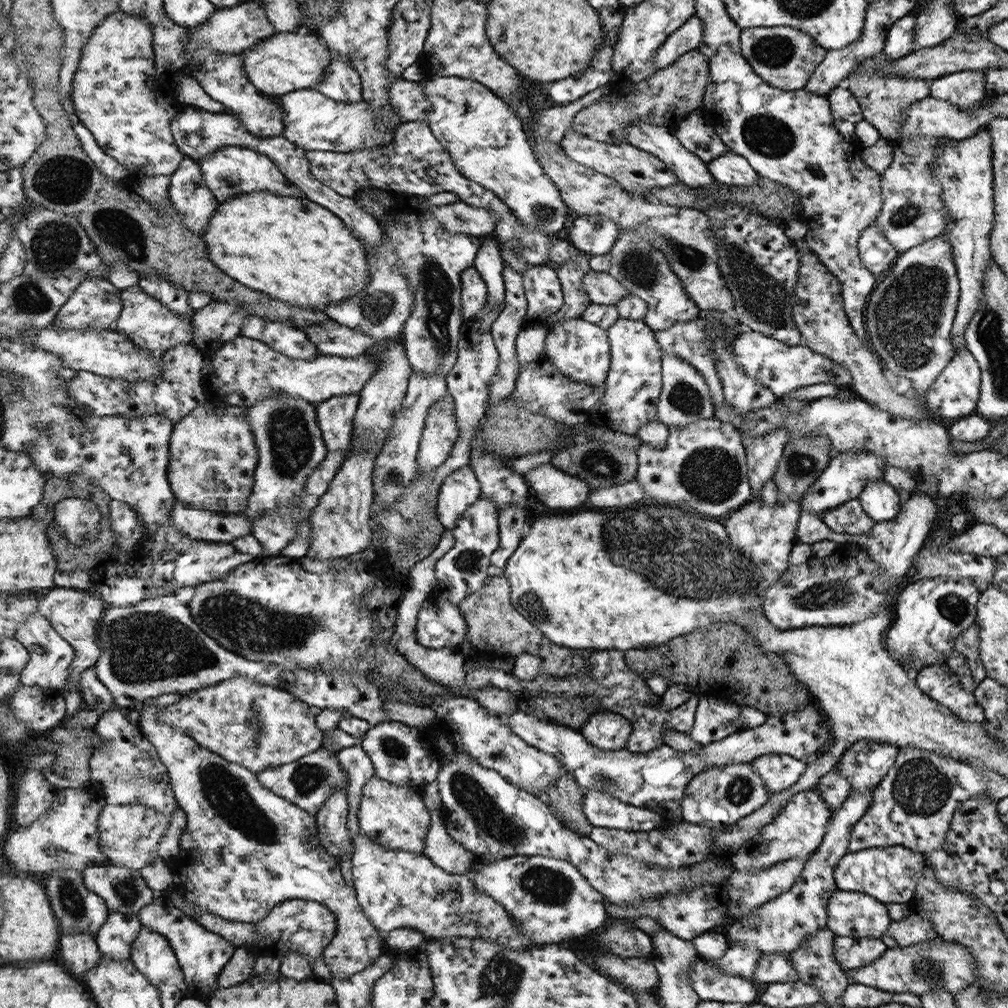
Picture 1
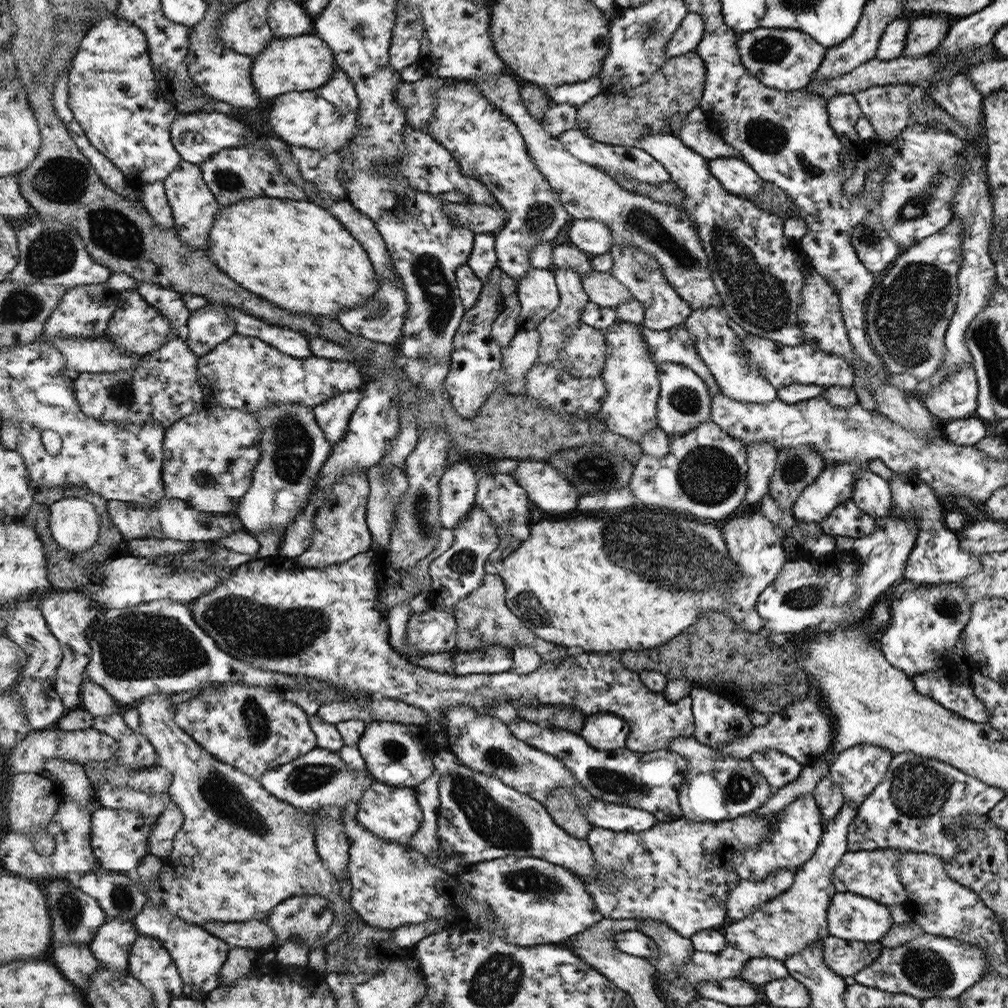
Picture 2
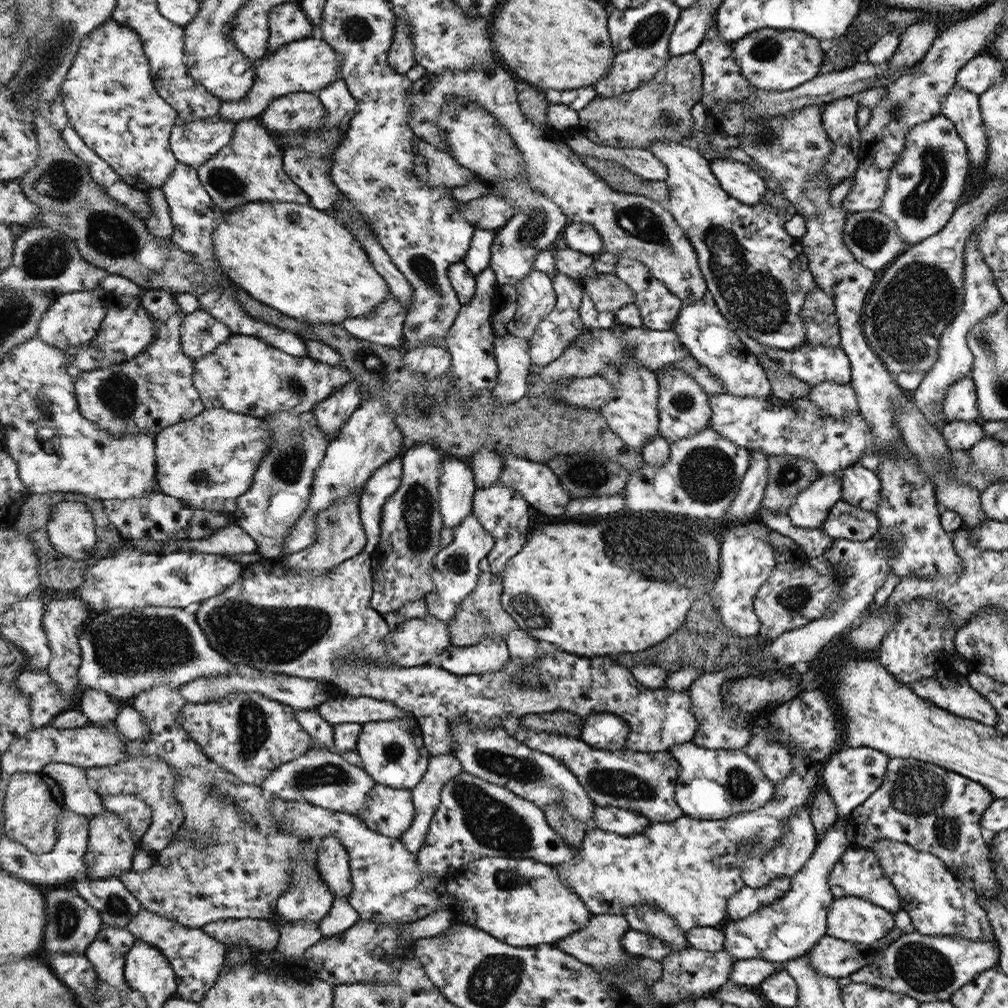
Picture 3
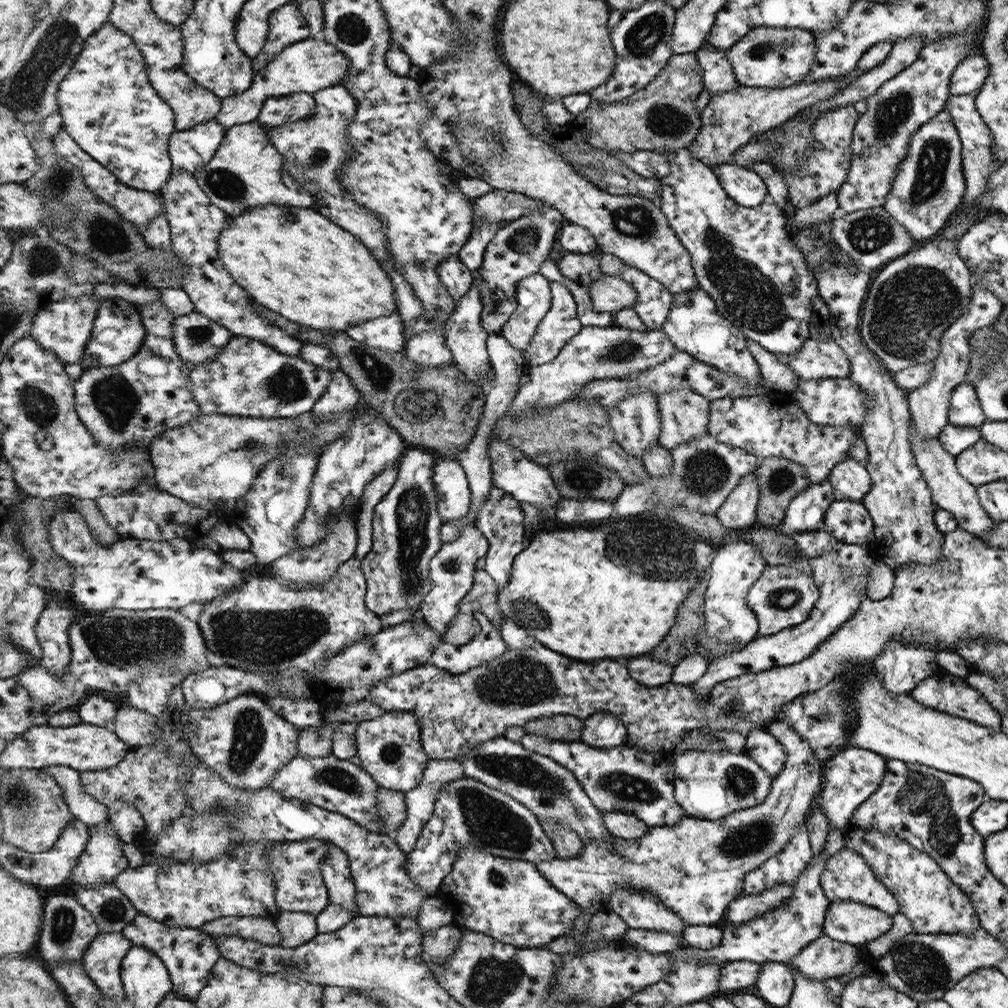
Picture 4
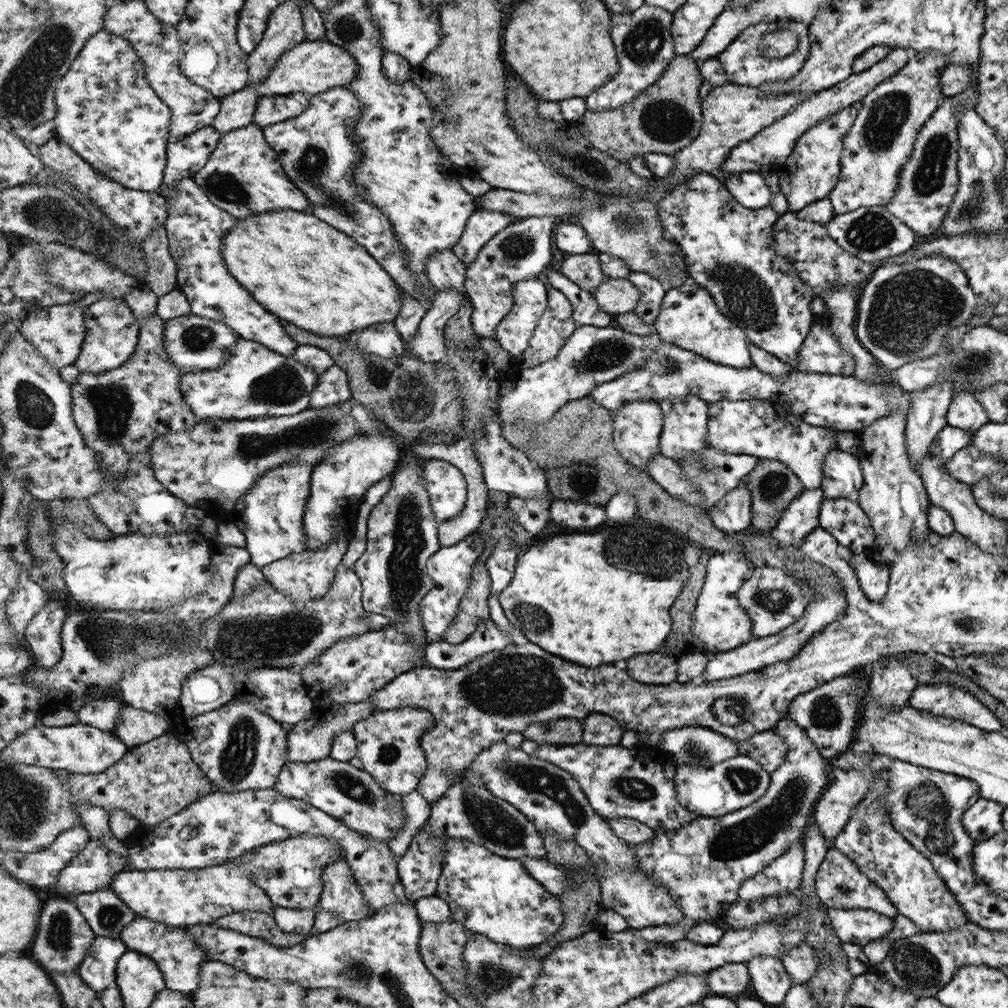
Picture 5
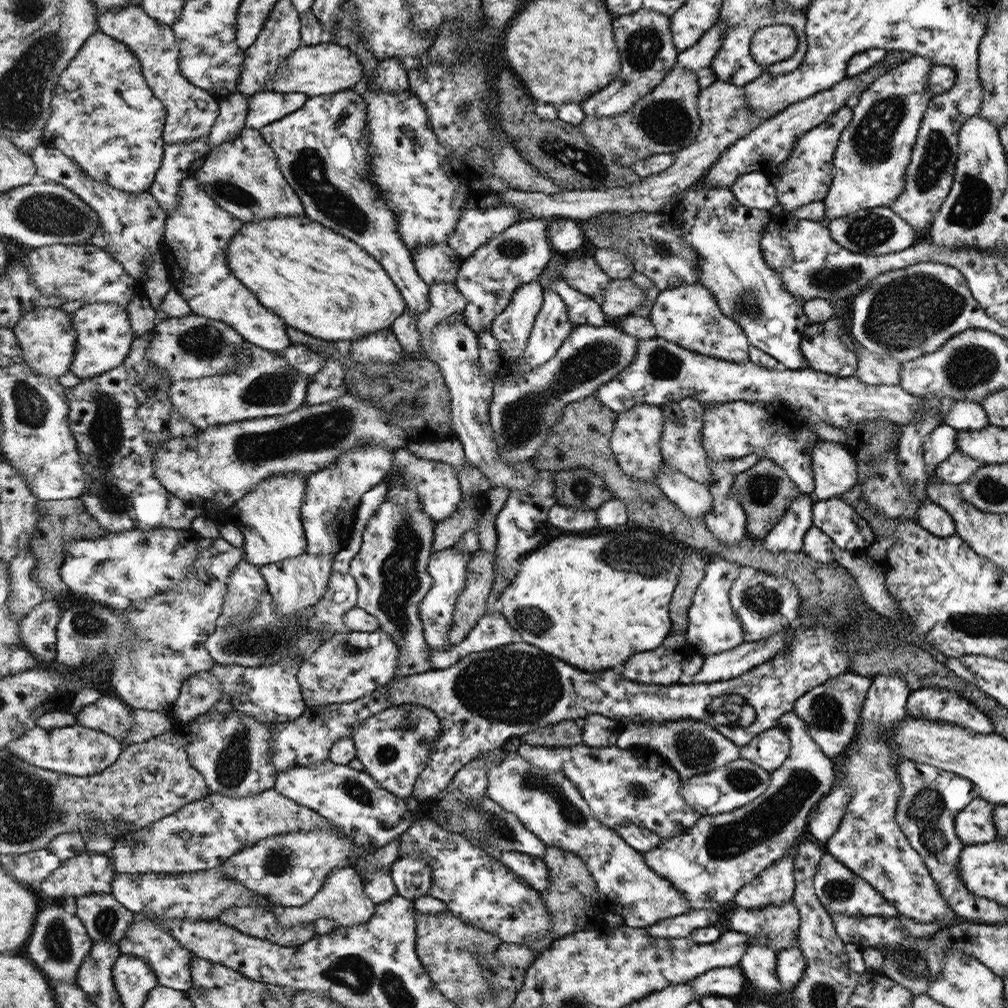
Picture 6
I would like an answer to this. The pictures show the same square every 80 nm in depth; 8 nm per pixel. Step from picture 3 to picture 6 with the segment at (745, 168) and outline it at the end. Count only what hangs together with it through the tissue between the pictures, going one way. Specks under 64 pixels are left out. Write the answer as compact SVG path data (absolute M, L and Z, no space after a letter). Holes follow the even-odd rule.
M765 173L744 174L729 189L743 204L753 209L770 210L778 201L777 189Z

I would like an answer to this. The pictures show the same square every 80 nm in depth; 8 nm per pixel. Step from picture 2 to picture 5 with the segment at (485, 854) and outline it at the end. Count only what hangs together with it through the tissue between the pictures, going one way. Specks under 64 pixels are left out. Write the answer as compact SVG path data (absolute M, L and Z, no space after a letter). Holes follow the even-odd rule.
M455 781L444 795L437 802L431 804L431 816L428 818L427 828L416 834L412 838L412 844L399 860L399 870L402 883L405 885L406 893L409 898L415 902L419 898L432 896L437 892L438 878L442 876L445 870L445 847L446 842L451 838L464 838L478 846L484 846L486 850L494 854L504 856L508 859L520 860L520 858L548 858L548 848L545 847L544 837L538 832L529 816L522 814L514 804L498 798L492 791L483 786L474 786L473 784L462 784L461 781Z

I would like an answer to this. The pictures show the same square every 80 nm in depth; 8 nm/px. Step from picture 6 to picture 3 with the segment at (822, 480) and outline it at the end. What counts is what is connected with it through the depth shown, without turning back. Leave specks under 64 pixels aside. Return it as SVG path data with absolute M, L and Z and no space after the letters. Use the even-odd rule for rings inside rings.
M859 464L848 466L839 474L844 478L841 500L874 512L881 500L882 482L878 474Z

